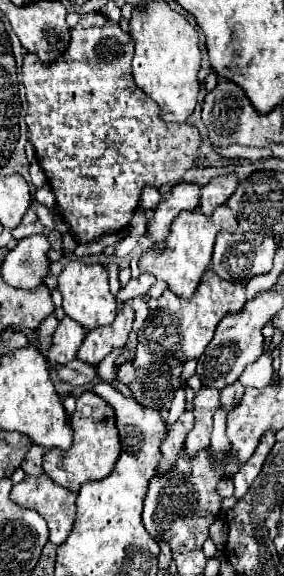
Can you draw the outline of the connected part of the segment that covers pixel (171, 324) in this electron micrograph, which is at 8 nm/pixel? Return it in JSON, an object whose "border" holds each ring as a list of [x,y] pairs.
{"border":[[[207,270],[193,294],[193,298],[177,298],[171,290],[165,290],[157,300],[157,310],[149,314],[143,328],[139,330],[139,344],[133,364],[137,368],[149,366],[153,360],[177,358],[179,362],[199,358],[213,338],[213,332],[227,312],[241,310],[247,300],[245,282],[225,282],[217,278],[213,270]]]}

